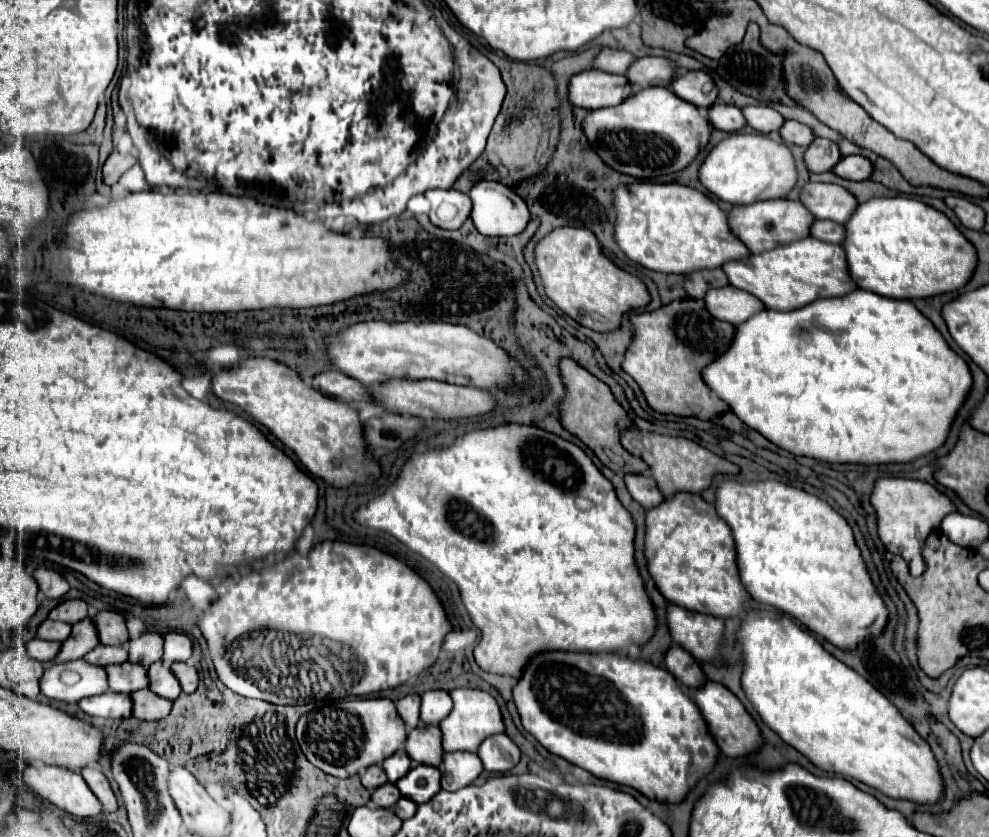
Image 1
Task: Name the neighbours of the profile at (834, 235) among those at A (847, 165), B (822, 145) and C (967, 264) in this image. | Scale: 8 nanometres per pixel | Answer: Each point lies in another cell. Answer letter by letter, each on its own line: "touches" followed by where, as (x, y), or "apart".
A: apart
B: apart
C: touches (843, 234)

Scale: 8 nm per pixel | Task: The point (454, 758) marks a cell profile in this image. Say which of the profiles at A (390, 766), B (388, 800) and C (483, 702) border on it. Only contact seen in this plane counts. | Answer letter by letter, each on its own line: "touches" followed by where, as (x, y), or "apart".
A: apart
B: apart
C: touches (459, 751)

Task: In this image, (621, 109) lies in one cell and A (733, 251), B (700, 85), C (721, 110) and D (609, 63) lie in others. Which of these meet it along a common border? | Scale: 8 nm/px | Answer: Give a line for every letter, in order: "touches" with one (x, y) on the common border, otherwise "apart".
A: touches (642, 179)
B: touches (684, 99)
C: touches (708, 120)
D: apart

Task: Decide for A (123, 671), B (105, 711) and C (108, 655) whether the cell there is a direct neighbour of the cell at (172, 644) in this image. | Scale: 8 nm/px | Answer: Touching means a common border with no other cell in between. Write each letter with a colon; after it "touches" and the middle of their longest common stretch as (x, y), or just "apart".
A: apart
B: apart
C: apart

